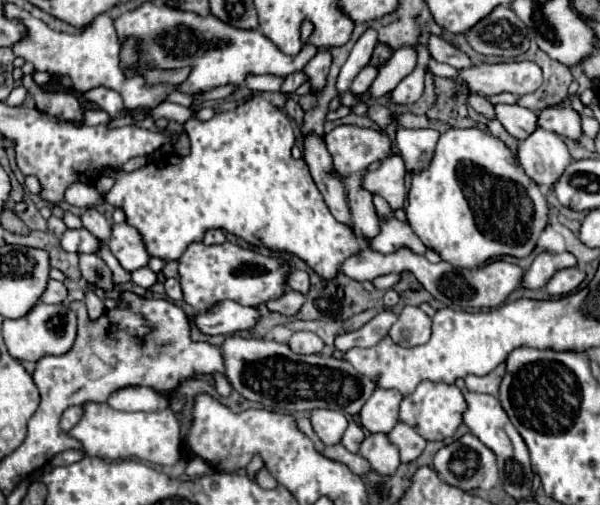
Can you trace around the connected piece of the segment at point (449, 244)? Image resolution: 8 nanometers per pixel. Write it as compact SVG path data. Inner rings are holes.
M447 129L437 141L431 167L419 175L413 175L407 201L407 223L415 235L425 247L437 251L443 261L449 261L459 269L479 267L491 257L527 257L535 249L541 231L547 227L549 215L549 205L541 195L539 185L525 175L523 167L519 167L519 161L501 139L481 129ZM487 175L509 179L513 183L487 183Z

